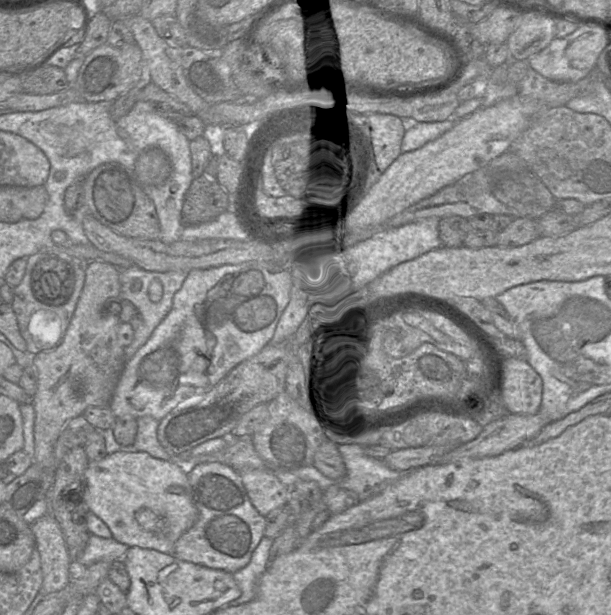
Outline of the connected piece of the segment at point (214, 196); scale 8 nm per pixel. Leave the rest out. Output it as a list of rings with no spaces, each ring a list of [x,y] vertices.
[[[203,174],[193,179],[185,194],[182,210],[184,226],[211,221],[228,209],[228,192],[216,178],[208,178]]]

